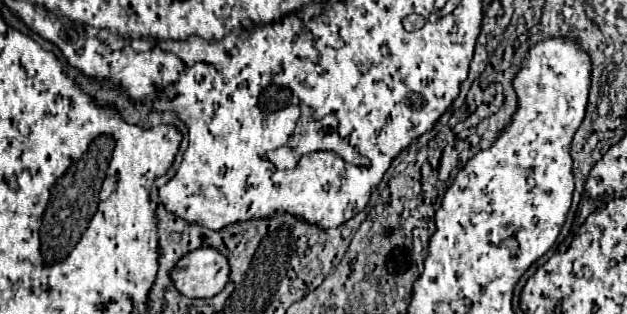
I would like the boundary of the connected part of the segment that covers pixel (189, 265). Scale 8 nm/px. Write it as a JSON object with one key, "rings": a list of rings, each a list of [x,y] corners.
{"rings":[[[197,248],[197,250],[185,254],[177,262],[177,266],[171,272],[171,278],[175,282],[175,288],[181,294],[189,296],[189,298],[213,298],[229,282],[229,260],[219,250],[213,250],[213,248]]]}

